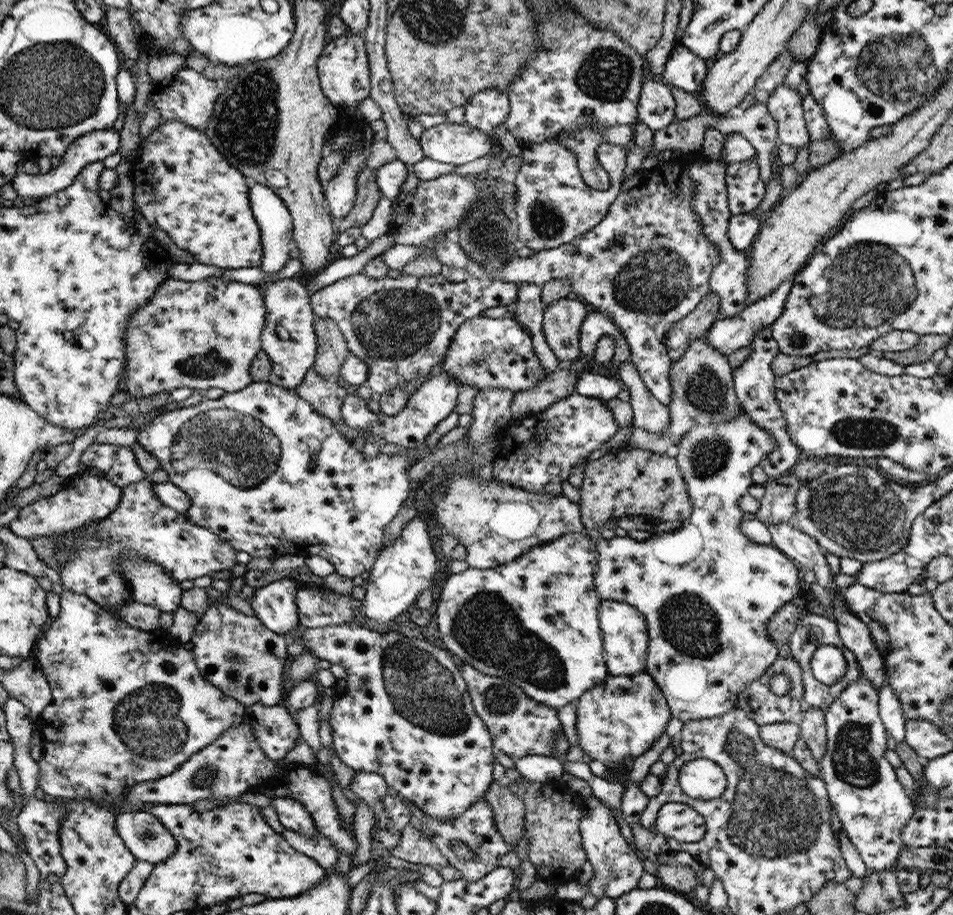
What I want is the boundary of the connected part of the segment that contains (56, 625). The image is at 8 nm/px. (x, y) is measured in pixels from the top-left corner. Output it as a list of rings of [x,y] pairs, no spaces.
[[[64,589],[60,596],[60,612],[46,628],[42,634],[38,651],[34,658],[42,667],[42,674],[47,679],[51,691],[51,702],[44,708],[40,720],[41,736],[43,737],[43,754],[38,762],[40,776],[38,787],[44,793],[53,798],[66,798],[78,801],[92,800],[103,801],[104,803],[120,803],[125,795],[139,783],[150,783],[159,780],[164,776],[172,774],[182,763],[190,758],[194,753],[210,746],[218,737],[231,728],[239,727],[247,723],[248,710],[242,701],[235,700],[227,696],[222,689],[211,684],[209,680],[201,673],[196,662],[195,654],[190,649],[183,648],[182,641],[166,633],[162,628],[152,631],[142,631],[136,629],[123,619],[118,619],[116,615],[110,614],[106,608],[100,607],[90,597],[82,593],[75,593]]]

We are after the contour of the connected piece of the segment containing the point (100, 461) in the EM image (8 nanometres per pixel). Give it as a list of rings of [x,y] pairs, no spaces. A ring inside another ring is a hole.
[[[92,444],[84,450],[78,464],[78,474],[102,475],[121,488],[148,477],[129,447],[114,444]]]

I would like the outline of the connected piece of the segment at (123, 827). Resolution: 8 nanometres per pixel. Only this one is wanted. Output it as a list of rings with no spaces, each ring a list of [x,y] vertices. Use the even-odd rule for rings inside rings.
[[[146,811],[125,812],[117,814],[117,832],[124,846],[136,857],[136,860],[146,860],[157,865],[169,859],[177,851],[176,837],[167,829],[157,816]]]

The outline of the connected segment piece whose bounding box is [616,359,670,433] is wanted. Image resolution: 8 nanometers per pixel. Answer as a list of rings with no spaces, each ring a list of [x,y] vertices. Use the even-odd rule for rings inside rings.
[[[626,359],[618,367],[618,376],[626,384],[630,393],[630,404],[633,408],[633,427],[646,429],[652,433],[666,433],[670,425],[669,406],[662,404],[649,390],[636,365]]]

